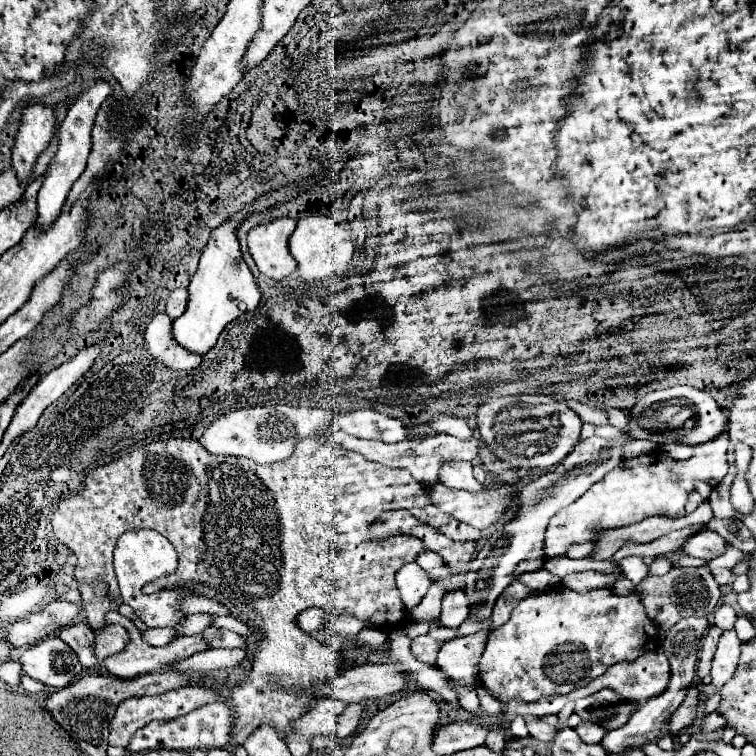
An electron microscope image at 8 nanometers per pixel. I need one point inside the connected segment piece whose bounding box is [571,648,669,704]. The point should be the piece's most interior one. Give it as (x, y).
(640, 680)

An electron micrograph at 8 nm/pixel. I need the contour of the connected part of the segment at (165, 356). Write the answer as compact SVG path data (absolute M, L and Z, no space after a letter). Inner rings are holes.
M157 314L149 322L149 328L145 332L145 342L147 342L149 352L159 362L169 366L171 370L197 368L197 364L201 364L203 356L183 348L181 344L177 344L173 338L173 332L171 332L171 324L173 324L173 320L165 314Z

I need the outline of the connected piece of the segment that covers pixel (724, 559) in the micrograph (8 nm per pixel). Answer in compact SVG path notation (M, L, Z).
M729 546L727 548L727 552L723 554L723 556L719 556L717 560L711 560L711 562L707 562L707 566L713 570L713 568L717 568L717 566L725 566L725 568L729 568L729 570L733 570L735 568L735 564L737 562L749 562L751 560L751 554L745 554L745 552L741 552L741 550L737 550L737 548L733 548L733 546Z

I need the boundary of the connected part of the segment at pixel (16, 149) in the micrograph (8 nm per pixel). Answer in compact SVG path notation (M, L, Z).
M31 104L23 108L19 128L13 138L15 144L11 148L19 180L27 180L27 176L31 176L37 156L49 146L53 132L55 132L53 108L45 104Z

